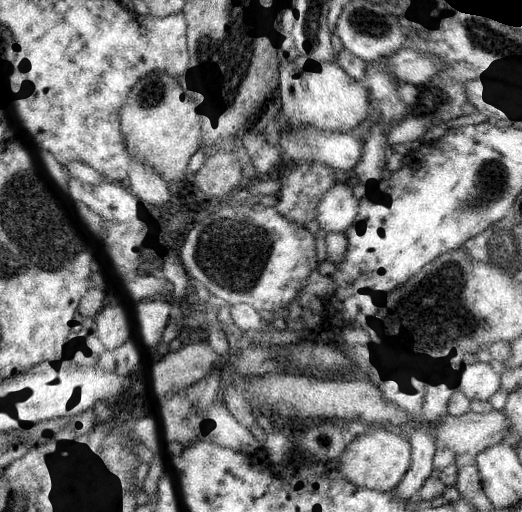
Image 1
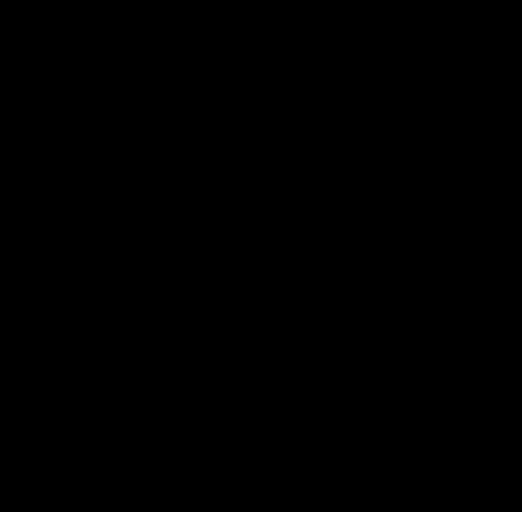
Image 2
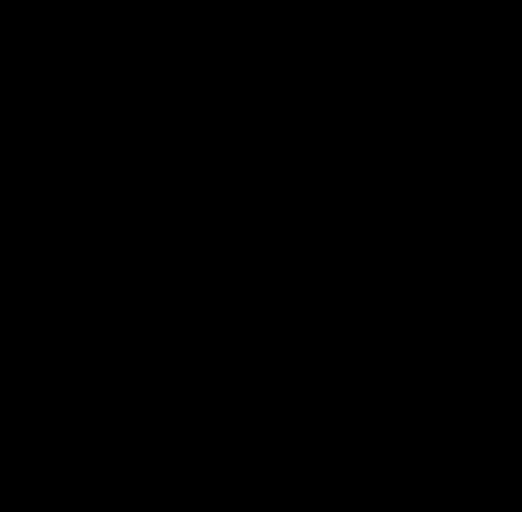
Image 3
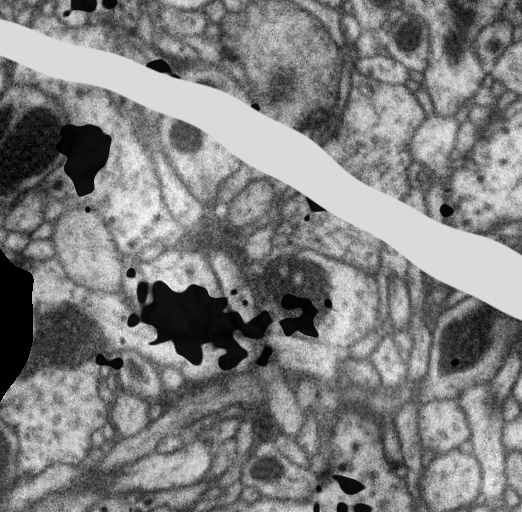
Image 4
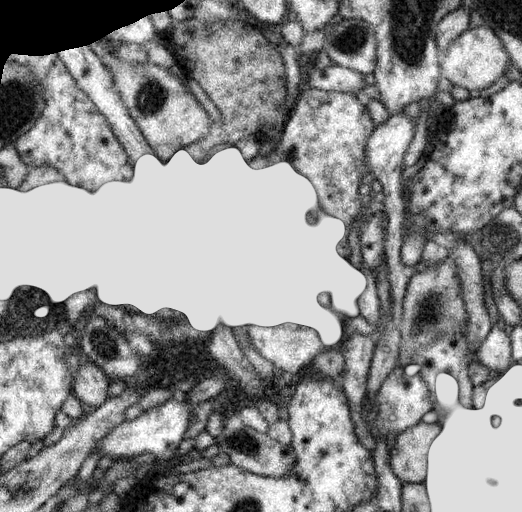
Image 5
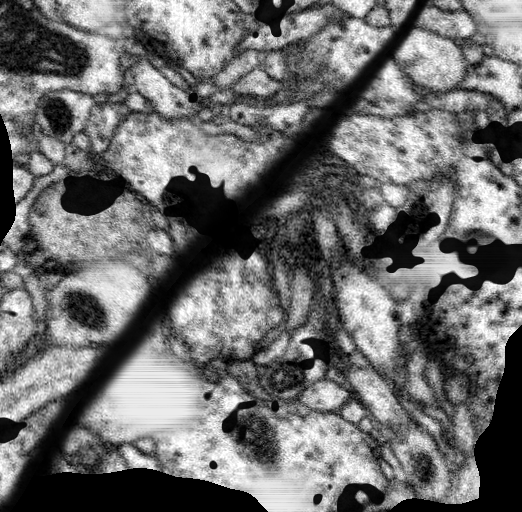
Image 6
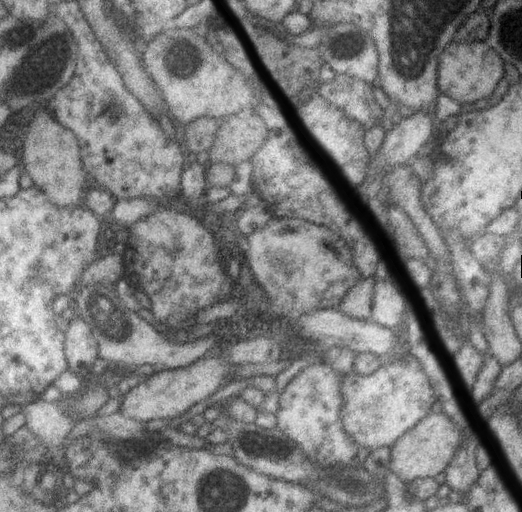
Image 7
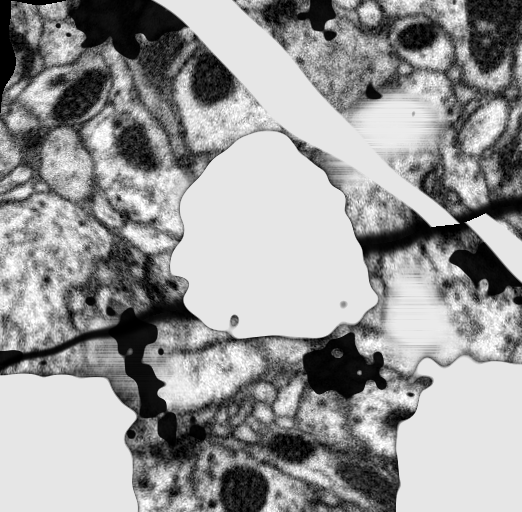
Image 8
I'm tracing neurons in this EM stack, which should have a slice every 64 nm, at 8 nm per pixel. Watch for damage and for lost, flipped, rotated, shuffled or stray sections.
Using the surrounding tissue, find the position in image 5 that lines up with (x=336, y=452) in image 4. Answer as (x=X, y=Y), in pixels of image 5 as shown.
(x=301, y=424)

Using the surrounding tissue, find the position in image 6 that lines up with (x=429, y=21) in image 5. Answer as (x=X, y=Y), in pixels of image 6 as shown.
(x=44, y=32)

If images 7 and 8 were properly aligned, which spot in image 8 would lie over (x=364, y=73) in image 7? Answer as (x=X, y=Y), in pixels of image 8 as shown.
(x=441, y=64)

